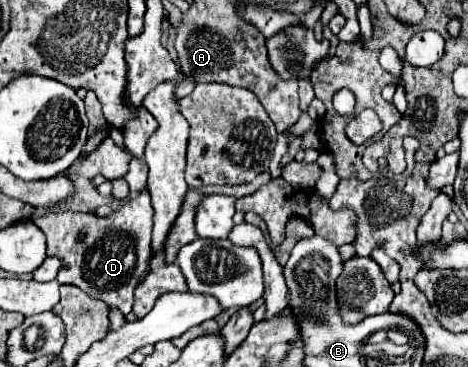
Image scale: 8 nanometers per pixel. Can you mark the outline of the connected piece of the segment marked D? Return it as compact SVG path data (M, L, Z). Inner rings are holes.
M144 190L134 200L122 204L108 218L98 218L84 212L56 212L36 218L34 224L46 236L48 256L58 256L62 260L62 268L56 278L60 284L74 284L88 296L100 298L108 306L128 314L132 310L132 292L148 266L152 216L154 210L150 204L150 194ZM78 230L84 230L86 236L76 244Z

